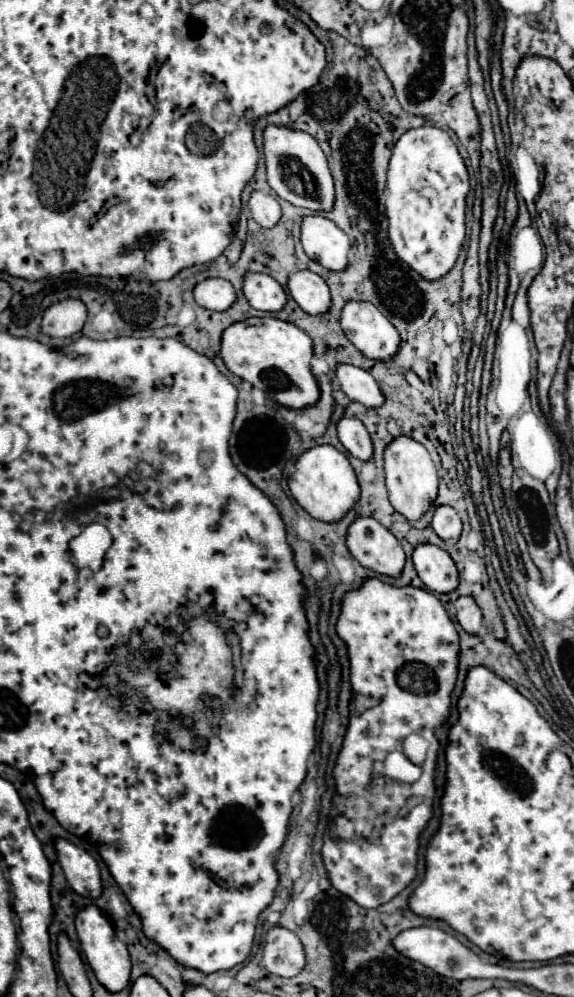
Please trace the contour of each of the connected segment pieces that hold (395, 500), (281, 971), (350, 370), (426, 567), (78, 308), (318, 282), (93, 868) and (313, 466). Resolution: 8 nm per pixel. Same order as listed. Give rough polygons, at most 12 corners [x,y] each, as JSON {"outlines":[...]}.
{"outlines":[[[409,437],[385,449],[393,509],[409,521],[437,499],[437,469]],[[285,927],[267,933],[265,969],[295,977],[305,967],[297,935]],[[355,365],[335,373],[343,393],[369,409],[385,403],[377,381]],[[419,545],[413,563],[419,579],[435,593],[459,587],[449,553]],[[65,299],[45,311],[41,331],[73,337],[87,319],[87,307]],[[305,269],[289,277],[289,295],[309,315],[331,307],[327,283]],[[57,839],[59,863],[71,889],[101,897],[97,861],[85,849]],[[331,445],[305,451],[289,477],[315,519],[341,521],[359,501],[349,459]]]}

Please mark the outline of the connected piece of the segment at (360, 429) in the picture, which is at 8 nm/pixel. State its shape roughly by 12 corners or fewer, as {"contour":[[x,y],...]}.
{"contour":[[355,417],[337,423],[339,441],[355,459],[373,459],[373,441]]}

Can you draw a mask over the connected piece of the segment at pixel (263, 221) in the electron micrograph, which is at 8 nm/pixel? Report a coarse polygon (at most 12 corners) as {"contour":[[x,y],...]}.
{"contour":[[261,191],[251,193],[253,219],[271,229],[281,219],[275,197]]}

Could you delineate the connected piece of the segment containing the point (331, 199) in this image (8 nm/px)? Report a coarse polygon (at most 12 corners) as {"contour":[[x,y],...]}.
{"contour":[[269,125],[267,181],[281,199],[333,209],[333,177],[309,133]]}

